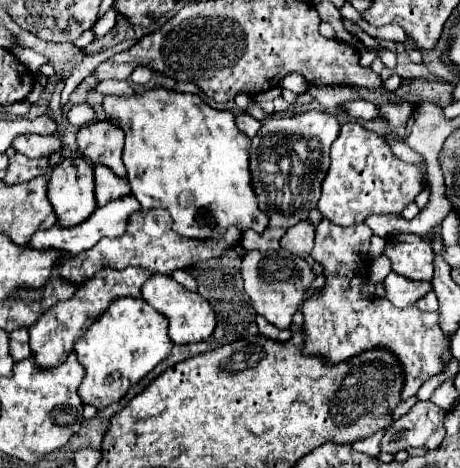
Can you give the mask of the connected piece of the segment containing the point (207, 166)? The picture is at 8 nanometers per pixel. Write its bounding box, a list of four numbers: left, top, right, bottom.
[103,86,267,238]

